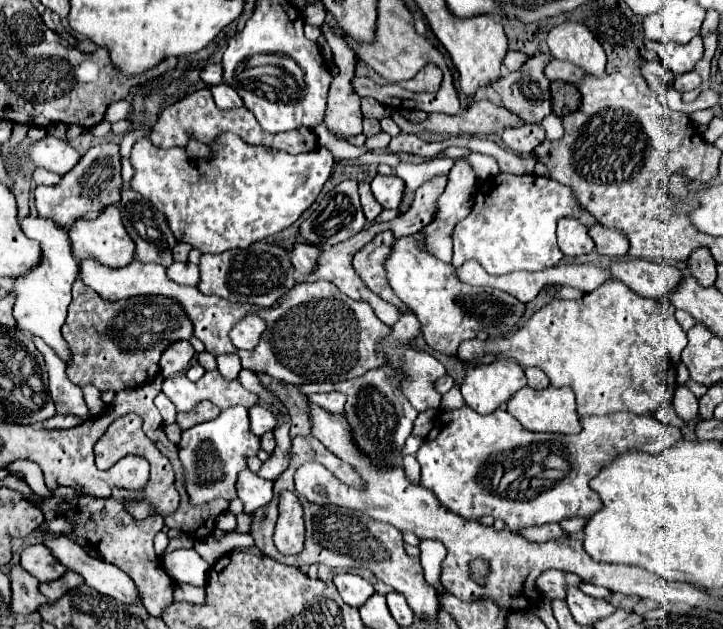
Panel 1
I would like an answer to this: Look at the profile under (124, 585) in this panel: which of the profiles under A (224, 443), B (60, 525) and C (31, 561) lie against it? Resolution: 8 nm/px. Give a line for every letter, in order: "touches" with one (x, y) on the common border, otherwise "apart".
A: apart
B: touches (54, 533)
C: touches (54, 556)

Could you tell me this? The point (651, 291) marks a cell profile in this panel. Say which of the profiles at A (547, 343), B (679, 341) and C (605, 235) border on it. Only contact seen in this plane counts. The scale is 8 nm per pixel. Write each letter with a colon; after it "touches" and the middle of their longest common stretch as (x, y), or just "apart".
A: touches (635, 291)
B: apart
C: touches (619, 257)

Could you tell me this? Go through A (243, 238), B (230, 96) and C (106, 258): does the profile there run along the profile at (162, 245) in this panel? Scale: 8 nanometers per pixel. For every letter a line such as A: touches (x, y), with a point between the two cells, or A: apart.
A: touches (156, 209)
B: apart
C: touches (126, 230)

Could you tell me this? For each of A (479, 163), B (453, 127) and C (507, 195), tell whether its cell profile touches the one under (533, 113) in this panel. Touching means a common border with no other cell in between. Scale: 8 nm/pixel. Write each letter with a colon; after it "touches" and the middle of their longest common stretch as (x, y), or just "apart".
A: apart
B: touches (513, 112)
C: apart

